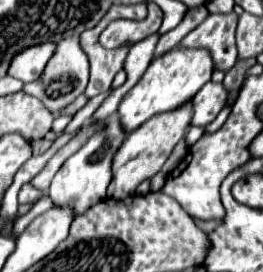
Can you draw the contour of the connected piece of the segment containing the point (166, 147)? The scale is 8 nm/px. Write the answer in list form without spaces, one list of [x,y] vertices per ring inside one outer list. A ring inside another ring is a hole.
[[[192,100],[182,104],[180,108],[168,112],[168,114],[156,114],[144,126],[136,128],[134,132],[128,134],[120,150],[116,152],[114,158],[114,180],[108,186],[108,196],[110,198],[126,198],[136,192],[136,186],[148,178],[152,178],[168,160],[172,154],[174,146],[186,136],[186,130],[192,120]]]

